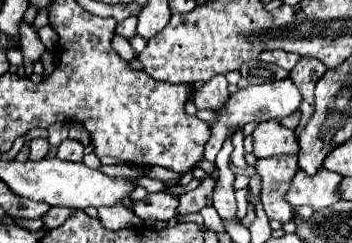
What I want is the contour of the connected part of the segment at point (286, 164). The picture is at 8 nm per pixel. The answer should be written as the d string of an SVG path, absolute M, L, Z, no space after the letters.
M286 154L280 158L266 158L256 162L256 172L262 176L262 192L260 200L268 220L290 222L296 218L294 208L284 198L294 172L298 172L298 154Z

